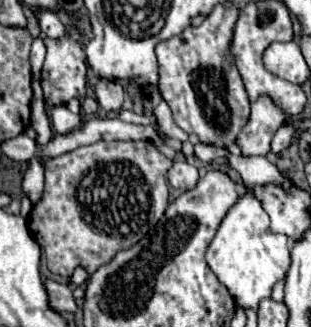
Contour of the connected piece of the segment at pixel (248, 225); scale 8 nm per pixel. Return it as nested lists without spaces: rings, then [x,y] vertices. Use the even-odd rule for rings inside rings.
[[[243,192],[237,204],[223,218],[207,248],[205,260],[219,282],[229,290],[237,306],[257,310],[259,302],[271,296],[273,286],[285,278],[291,264],[291,242],[287,236],[269,230],[267,212],[249,192]]]

